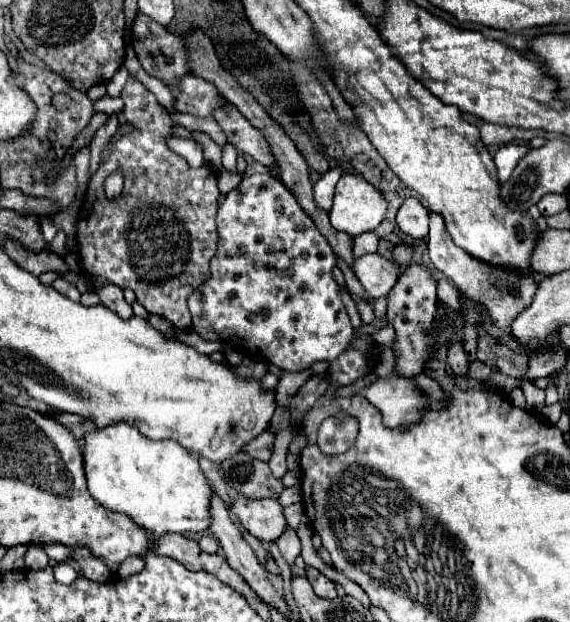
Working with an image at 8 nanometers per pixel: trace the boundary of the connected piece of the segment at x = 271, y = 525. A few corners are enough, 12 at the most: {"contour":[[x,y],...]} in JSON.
{"contour":[[278,500],[232,502],[244,528],[276,542],[288,528]]}

